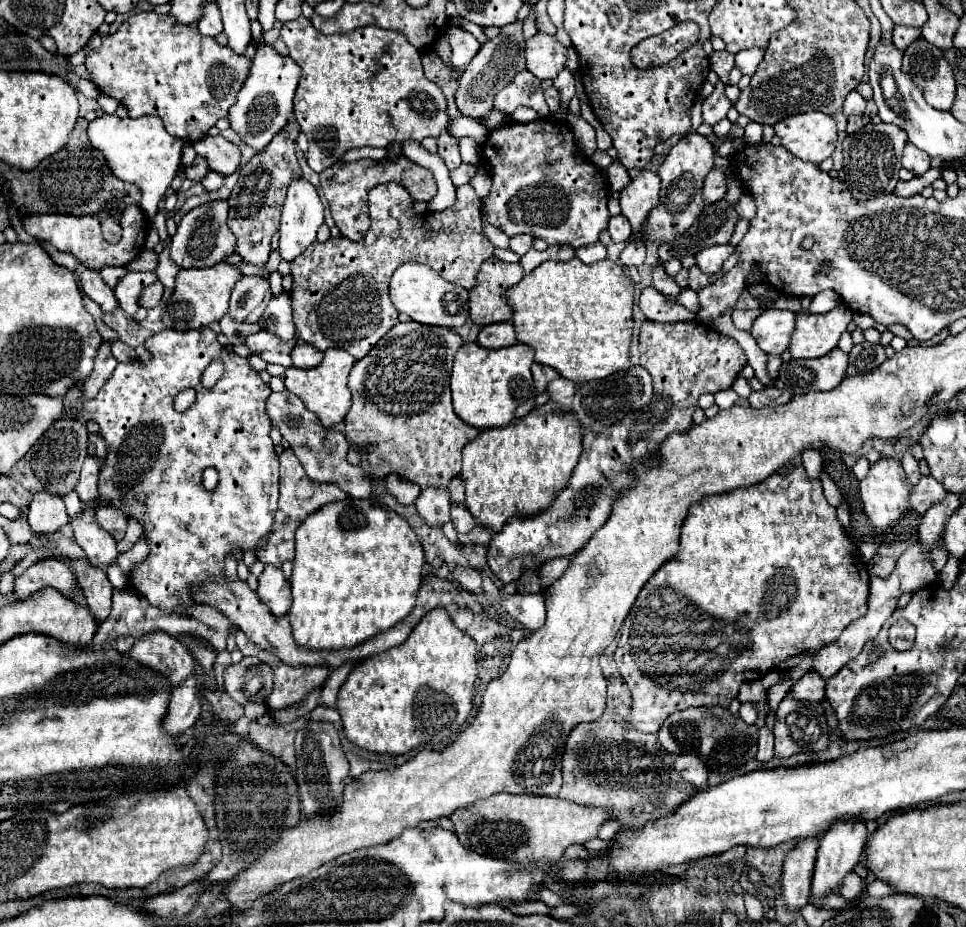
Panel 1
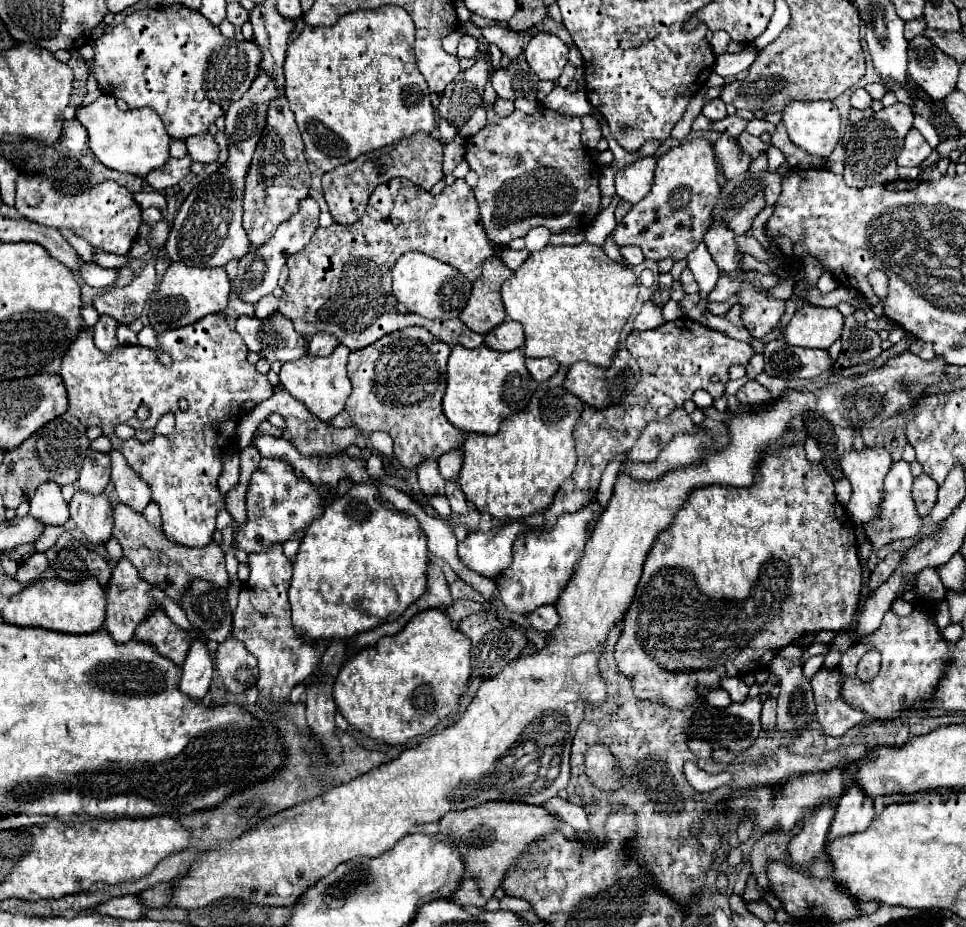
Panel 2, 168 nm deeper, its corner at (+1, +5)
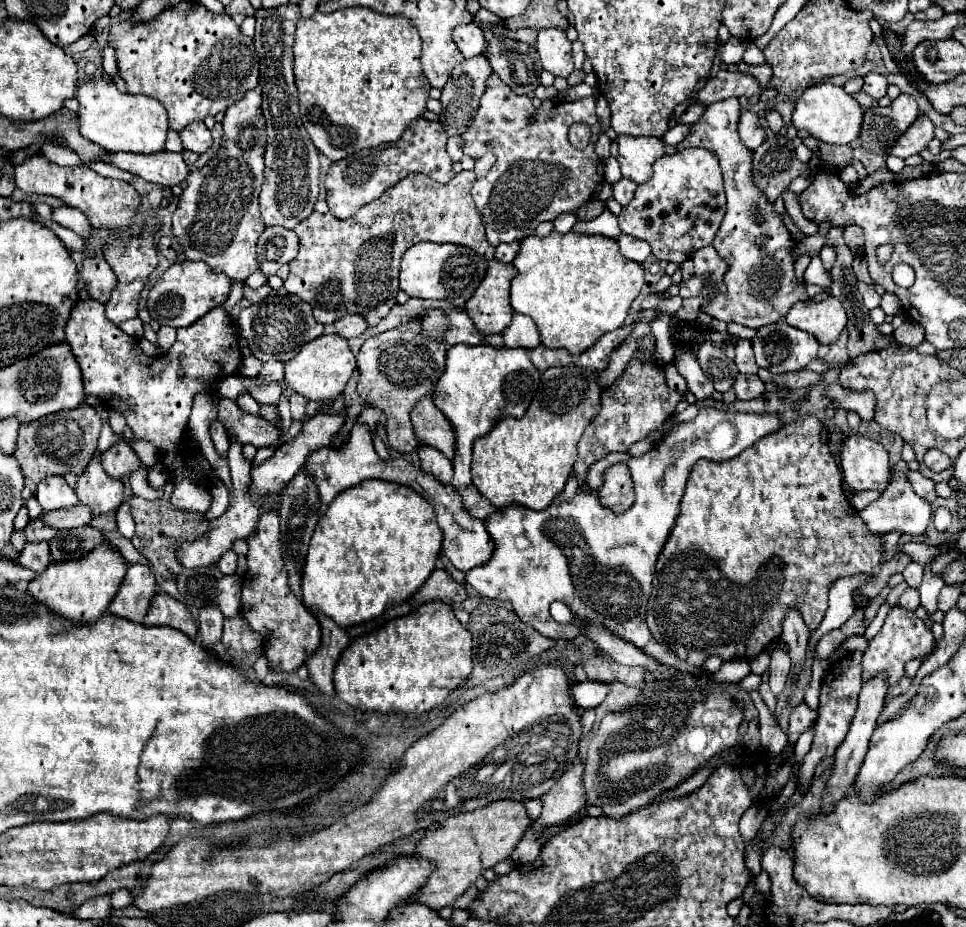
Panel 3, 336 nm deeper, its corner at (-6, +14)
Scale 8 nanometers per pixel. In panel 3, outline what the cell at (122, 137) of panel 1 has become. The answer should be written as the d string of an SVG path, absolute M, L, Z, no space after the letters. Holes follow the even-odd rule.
M107 74L93 76L79 84L75 98L79 100L79 132L93 144L99 144L107 152L135 152L153 154L161 152L167 138L167 112L155 98L119 92Z

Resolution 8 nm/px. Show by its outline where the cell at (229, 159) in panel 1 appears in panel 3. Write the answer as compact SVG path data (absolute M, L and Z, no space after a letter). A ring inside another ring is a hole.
M191 122L187 128L183 128L179 132L179 138L181 138L181 144L185 150L197 152L197 154L205 152L213 144L211 132L207 130L207 126L203 122Z

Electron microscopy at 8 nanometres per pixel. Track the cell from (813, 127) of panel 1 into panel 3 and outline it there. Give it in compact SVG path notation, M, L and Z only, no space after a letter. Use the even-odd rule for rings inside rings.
M819 82L811 88L807 88L799 100L795 102L793 110L793 124L797 130L809 132L813 138L827 142L827 144L849 144L853 142L861 132L865 110L859 106L859 102L847 94L841 86L833 82Z

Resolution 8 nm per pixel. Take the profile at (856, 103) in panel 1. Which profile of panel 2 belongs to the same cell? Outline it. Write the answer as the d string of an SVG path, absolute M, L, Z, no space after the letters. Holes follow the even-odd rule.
M856 89L850 97L850 105L856 109L868 109L872 103L872 97L866 93L866 89Z

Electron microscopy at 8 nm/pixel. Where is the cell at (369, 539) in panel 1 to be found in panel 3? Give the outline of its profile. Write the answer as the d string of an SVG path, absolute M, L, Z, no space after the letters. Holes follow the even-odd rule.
M365 480L355 488L341 492L321 516L311 540L303 572L303 602L309 608L333 618L347 628L373 620L387 606L401 604L411 598L435 570L441 552L443 532L435 520L435 508L415 490L385 480Z

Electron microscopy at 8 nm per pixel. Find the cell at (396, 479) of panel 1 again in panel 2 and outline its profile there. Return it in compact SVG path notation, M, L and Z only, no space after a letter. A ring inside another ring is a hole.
M372 433L370 435L370 439L372 439L372 447L374 447L374 451L378 451L378 453L382 453L388 461L392 461L392 439L388 437L388 433Z

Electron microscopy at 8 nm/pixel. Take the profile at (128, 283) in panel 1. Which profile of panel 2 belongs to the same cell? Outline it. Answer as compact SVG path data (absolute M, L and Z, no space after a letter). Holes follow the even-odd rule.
M80 265L80 275L82 279L96 289L108 289L110 285L114 285L118 281L118 271L116 269L104 269L98 265Z

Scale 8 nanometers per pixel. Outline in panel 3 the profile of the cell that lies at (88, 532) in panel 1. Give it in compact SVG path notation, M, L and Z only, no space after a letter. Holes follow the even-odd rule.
M93 458L87 464L87 470L83 470L83 474L77 478L75 492L83 504L89 504L95 508L95 514L117 510L125 498L123 482L111 478L103 470L99 458Z

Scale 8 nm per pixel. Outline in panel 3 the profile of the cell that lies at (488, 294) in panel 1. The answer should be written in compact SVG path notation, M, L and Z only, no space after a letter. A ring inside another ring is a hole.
M491 260L483 282L467 300L467 314L485 336L501 334L511 324L513 308L509 304L509 286L515 274L513 264Z

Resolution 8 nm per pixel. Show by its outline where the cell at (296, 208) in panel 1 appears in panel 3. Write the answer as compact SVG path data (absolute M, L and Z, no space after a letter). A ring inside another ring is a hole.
M271 226L265 228L257 242L257 260L259 268L271 276L275 274L281 264L287 264L297 256L299 250L299 238L293 230L287 230L283 226Z

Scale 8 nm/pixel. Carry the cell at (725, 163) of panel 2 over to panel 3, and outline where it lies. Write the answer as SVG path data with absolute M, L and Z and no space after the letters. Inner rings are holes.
M745 110L739 120L739 134L749 150L755 150L765 140L765 130L759 124L759 116L753 110Z

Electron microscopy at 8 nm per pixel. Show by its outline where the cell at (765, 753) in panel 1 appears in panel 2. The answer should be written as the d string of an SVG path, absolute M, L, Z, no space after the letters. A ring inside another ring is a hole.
M768 697L762 707L762 729L772 731L776 725L776 699Z

